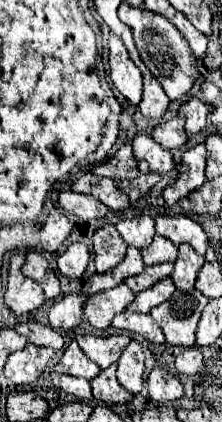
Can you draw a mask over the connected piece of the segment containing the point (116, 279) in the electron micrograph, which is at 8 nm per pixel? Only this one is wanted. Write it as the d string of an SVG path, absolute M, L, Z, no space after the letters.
M129 246L127 250L127 256L123 258L121 264L117 264L113 270L111 270L111 278L113 278L113 284L121 284L125 278L129 276L135 276L143 270L143 258L141 258L141 250L139 248L133 248Z

